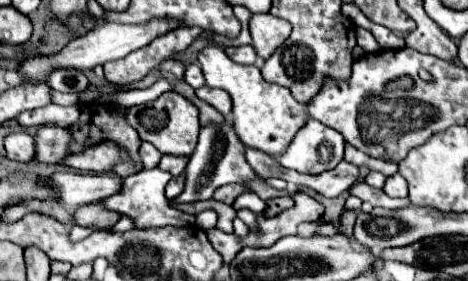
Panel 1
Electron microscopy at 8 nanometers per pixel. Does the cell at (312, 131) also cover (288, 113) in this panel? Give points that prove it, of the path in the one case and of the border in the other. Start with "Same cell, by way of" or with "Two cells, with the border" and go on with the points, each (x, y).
Two cells, with the border (275, 156), (285, 153), (286, 147), (293, 141), (297, 132), (305, 126), (310, 117)

